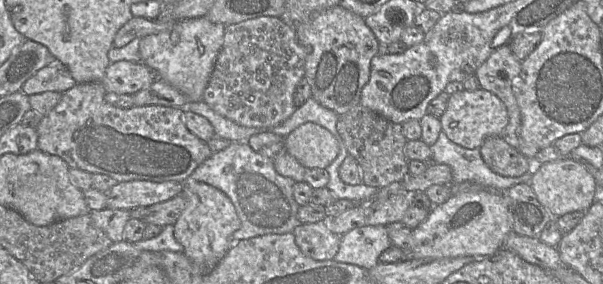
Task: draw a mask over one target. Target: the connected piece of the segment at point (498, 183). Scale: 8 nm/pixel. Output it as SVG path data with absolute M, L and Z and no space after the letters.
M443 131L430 148L432 163L445 164L451 168L450 185L473 182L491 190L504 191L515 184L528 183L530 179L531 172L518 177L505 177L493 172L483 161L479 148L468 149L455 144Z

